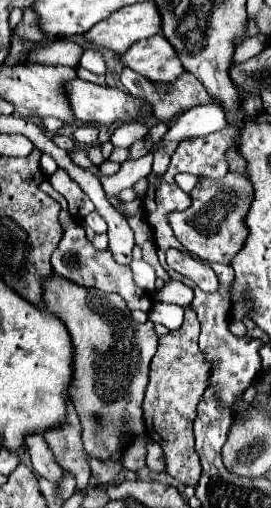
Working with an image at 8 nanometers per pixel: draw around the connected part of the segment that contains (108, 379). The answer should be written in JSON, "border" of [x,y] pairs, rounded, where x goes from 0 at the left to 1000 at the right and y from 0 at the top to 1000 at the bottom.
{"border":[[[221,541],[162,549],[155,573],[155,596],[236,632],[266,663],[273,750],[258,781],[303,833],[310,884],[354,904],[435,904],[458,856],[531,852],[524,785],[546,758],[546,715],[583,679],[568,636],[502,636],[443,581],[295,565]]]}

